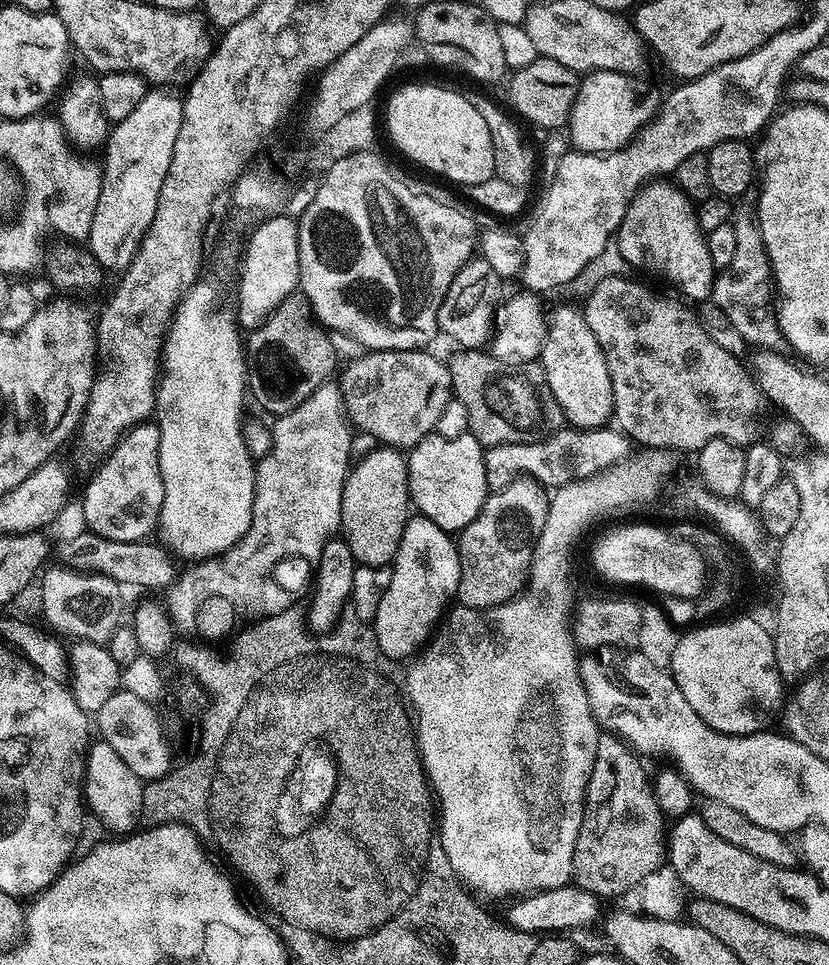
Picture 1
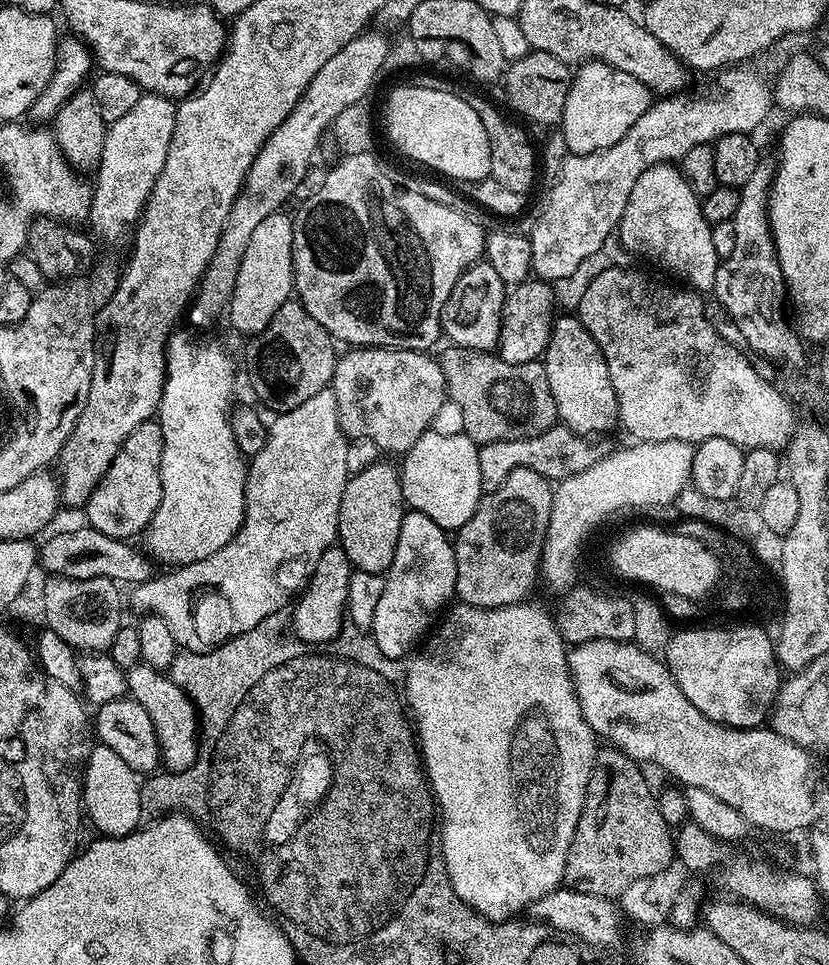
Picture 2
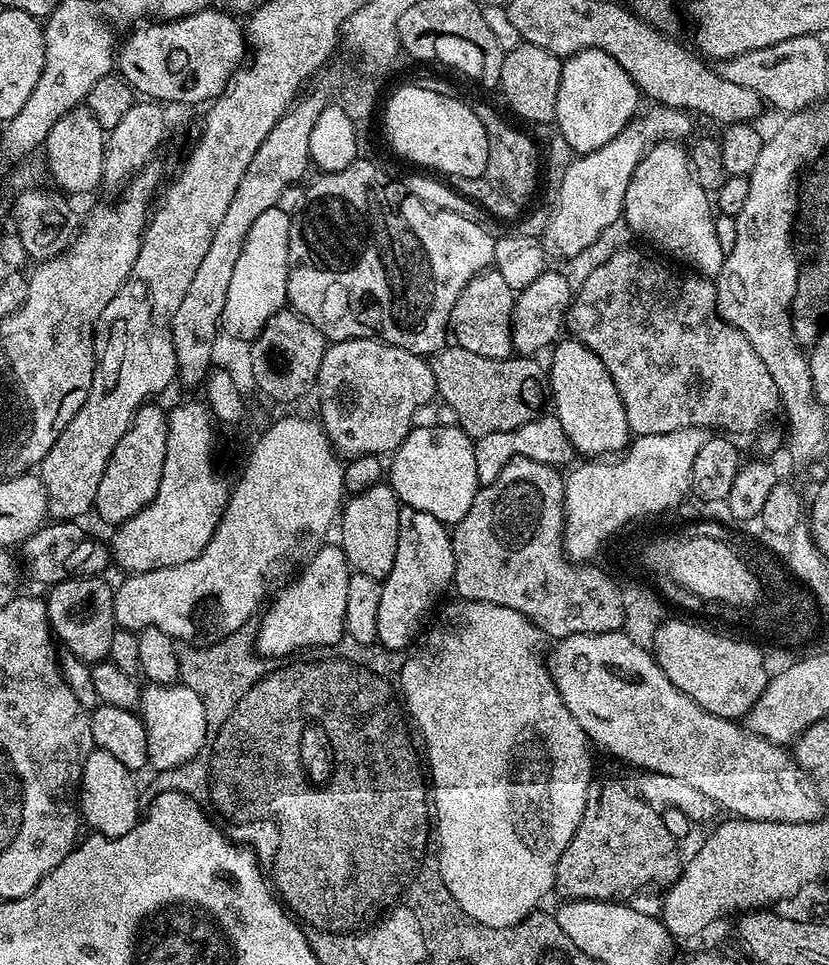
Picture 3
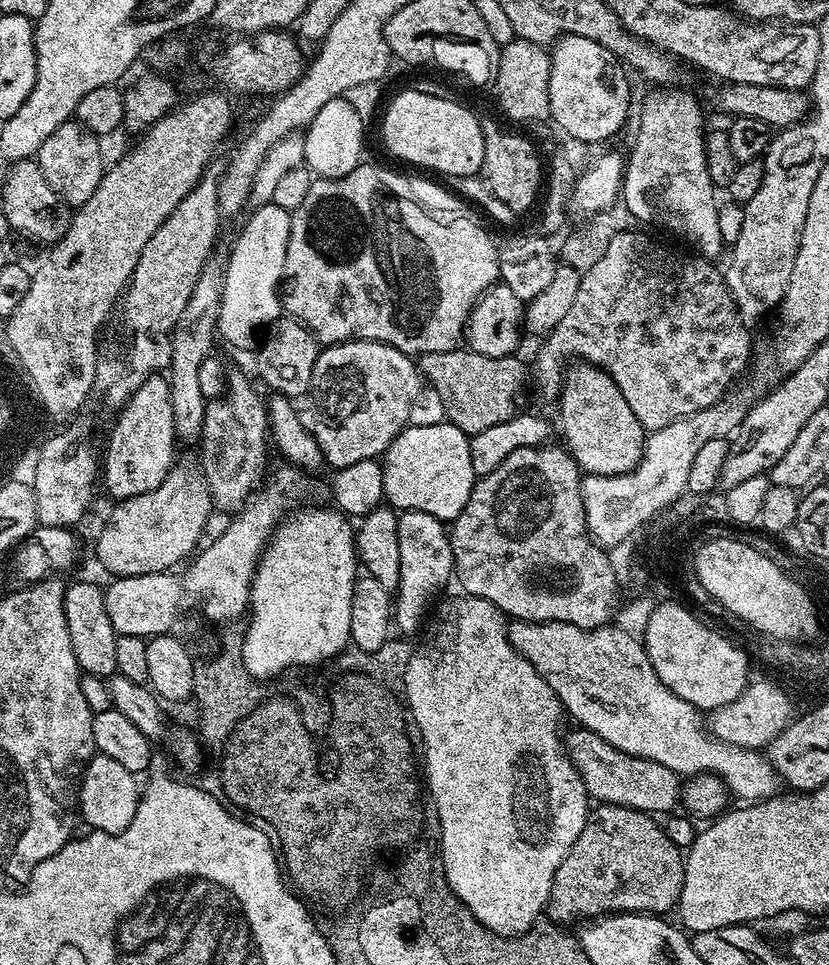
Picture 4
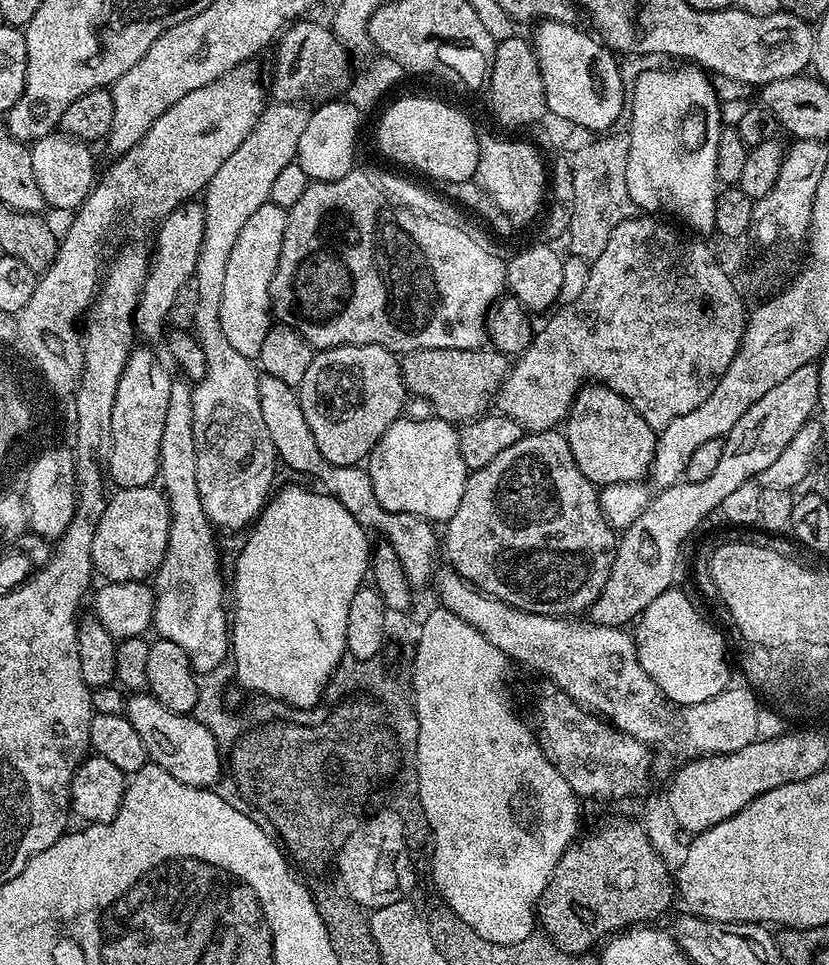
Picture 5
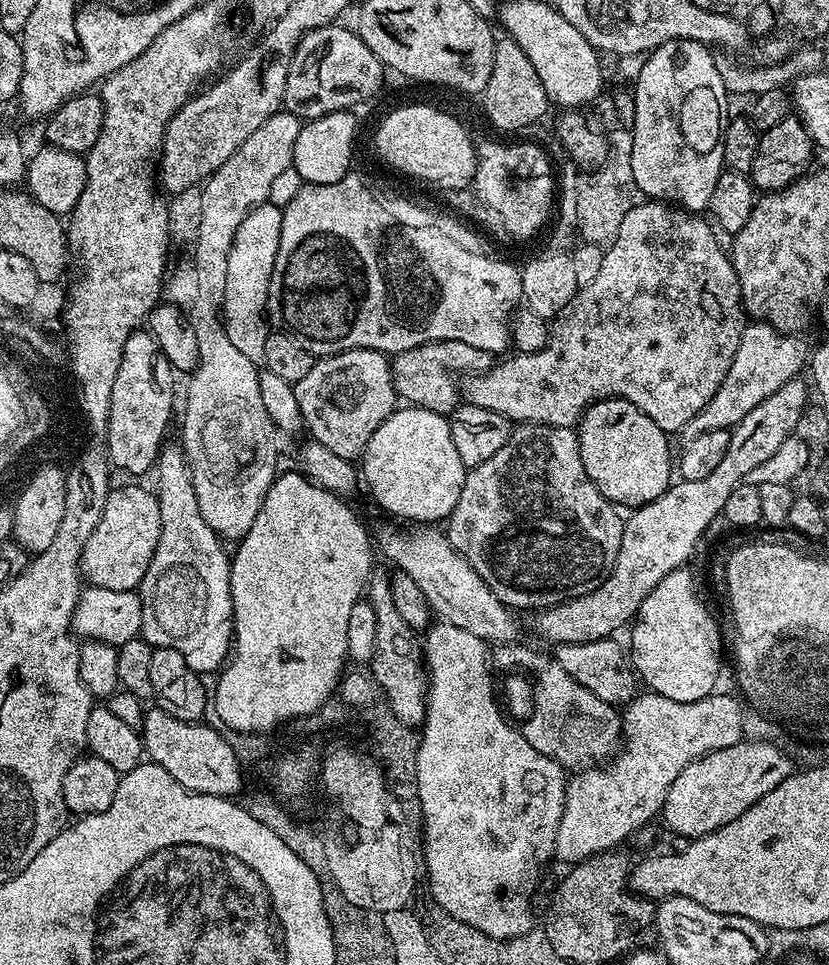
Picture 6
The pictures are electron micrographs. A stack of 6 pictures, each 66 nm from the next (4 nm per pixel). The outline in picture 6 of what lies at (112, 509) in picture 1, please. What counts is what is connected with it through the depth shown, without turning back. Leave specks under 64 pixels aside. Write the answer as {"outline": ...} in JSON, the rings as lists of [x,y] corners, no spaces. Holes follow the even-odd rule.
{"outline":[[[137,330],[126,338],[122,366],[118,366],[118,378],[114,378],[114,394],[110,398],[106,447],[111,467],[129,472],[132,478],[140,478],[136,476],[151,468],[153,471],[165,443],[168,423],[172,420],[172,392],[168,388],[160,388],[163,367],[160,348],[151,331]]]}

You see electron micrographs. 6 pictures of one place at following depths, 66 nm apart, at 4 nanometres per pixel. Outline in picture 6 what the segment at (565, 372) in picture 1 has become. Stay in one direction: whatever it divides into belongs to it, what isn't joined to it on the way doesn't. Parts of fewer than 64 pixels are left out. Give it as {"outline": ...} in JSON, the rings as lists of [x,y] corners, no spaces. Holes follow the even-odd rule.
{"outline":[[[598,400],[584,412],[578,421],[578,435],[580,438],[580,453],[582,466],[586,466],[586,474],[598,486],[598,490],[606,499],[617,506],[629,504],[629,509],[635,510],[646,502],[654,502],[674,480],[674,448],[668,445],[669,433],[664,432],[638,406],[625,400]]]}

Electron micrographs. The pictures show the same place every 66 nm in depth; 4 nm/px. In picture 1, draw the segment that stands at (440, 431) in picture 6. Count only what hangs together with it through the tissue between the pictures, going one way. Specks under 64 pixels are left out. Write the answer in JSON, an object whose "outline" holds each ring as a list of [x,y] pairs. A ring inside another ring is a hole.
{"outline":[[[433,434],[418,442],[407,453],[408,461],[408,494],[415,511],[449,534],[459,533],[482,510],[484,499],[490,493],[486,482],[486,466],[484,465],[484,445],[479,444],[470,434],[464,436],[440,436]]]}

